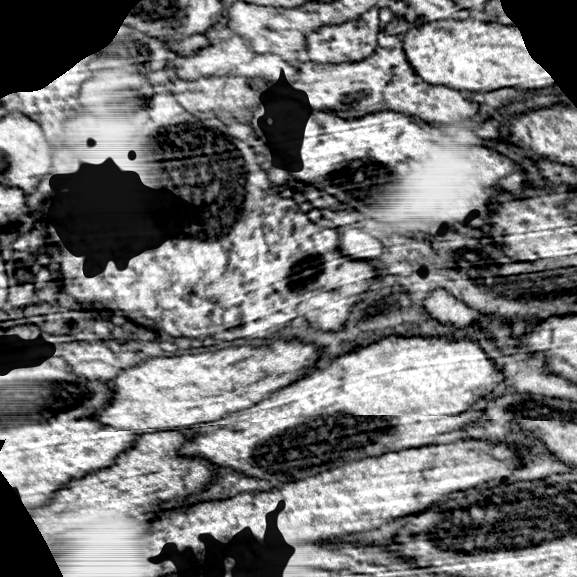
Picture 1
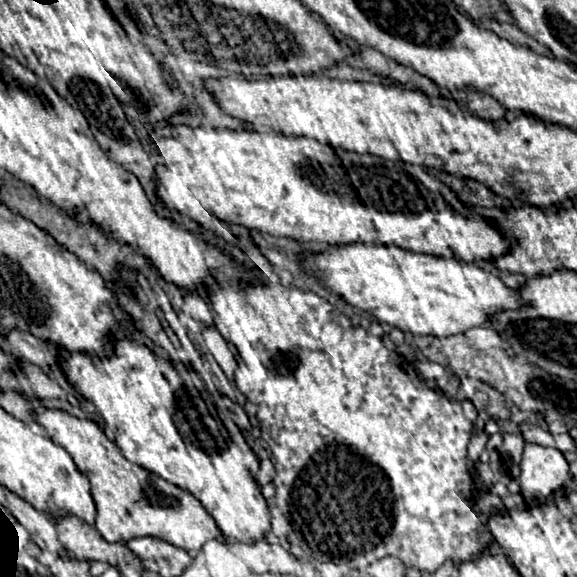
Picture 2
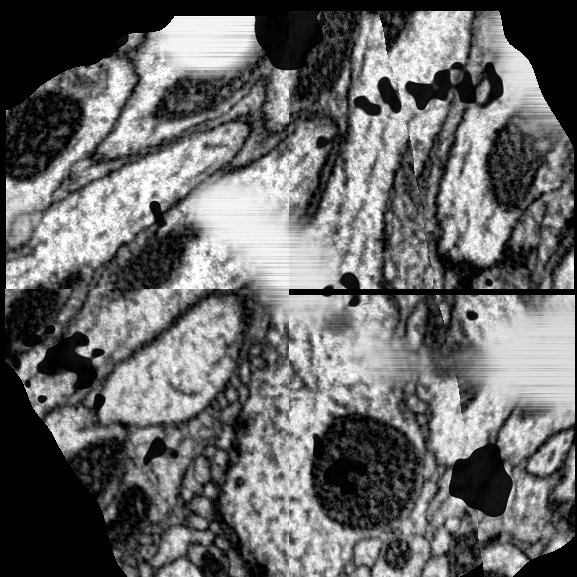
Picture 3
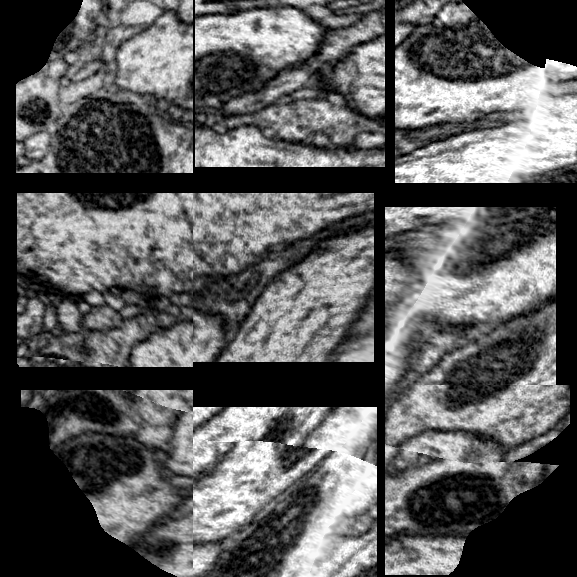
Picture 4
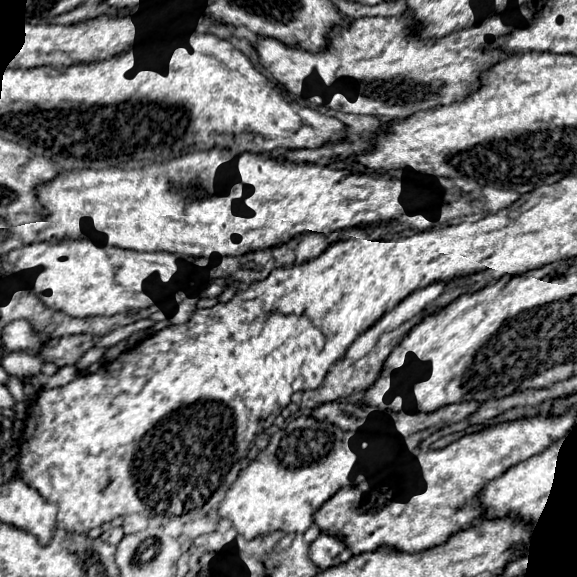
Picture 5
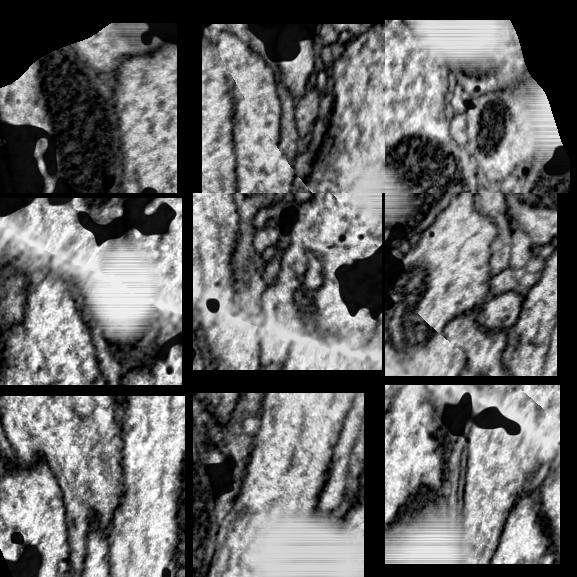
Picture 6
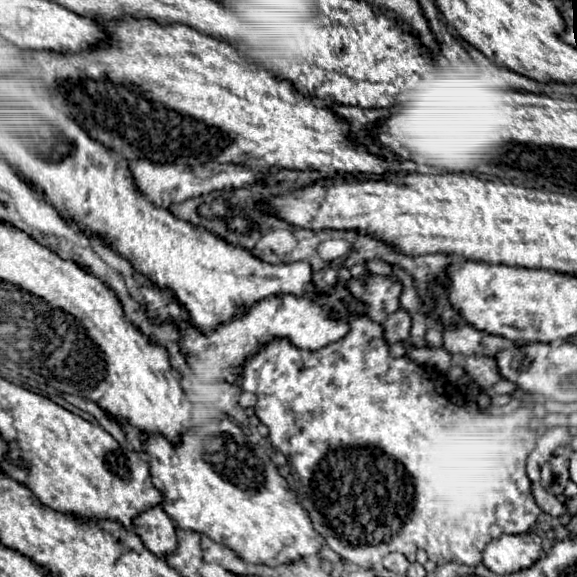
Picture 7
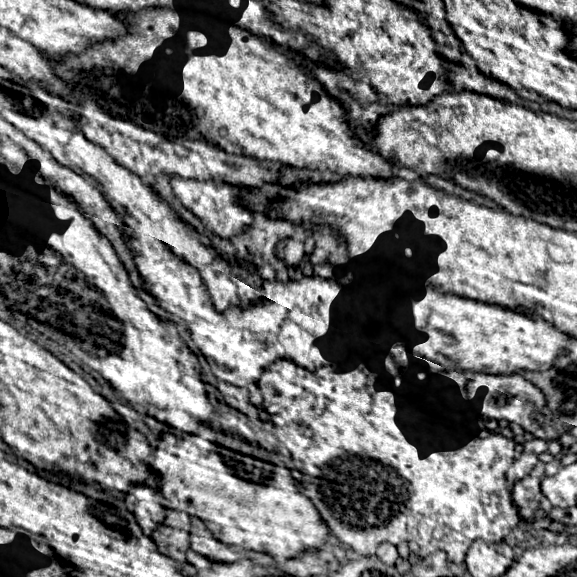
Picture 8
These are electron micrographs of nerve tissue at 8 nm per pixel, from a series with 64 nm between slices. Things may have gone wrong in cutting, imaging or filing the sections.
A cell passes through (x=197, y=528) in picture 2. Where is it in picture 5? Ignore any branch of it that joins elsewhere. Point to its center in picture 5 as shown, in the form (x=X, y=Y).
(x=438, y=486)

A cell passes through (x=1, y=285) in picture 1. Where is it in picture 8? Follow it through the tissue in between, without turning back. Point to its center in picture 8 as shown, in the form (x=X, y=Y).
(x=562, y=488)

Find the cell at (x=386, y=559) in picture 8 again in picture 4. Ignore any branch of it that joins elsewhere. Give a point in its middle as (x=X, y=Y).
(x=36, y=145)

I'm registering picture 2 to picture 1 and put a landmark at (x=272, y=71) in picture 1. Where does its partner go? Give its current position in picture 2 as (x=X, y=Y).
(x=225, y=560)

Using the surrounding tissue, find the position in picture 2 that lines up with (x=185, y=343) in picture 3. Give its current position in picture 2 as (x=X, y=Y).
(x=409, y=278)

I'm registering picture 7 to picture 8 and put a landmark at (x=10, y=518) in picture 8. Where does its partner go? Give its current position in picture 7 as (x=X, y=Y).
(x=19, y=548)

